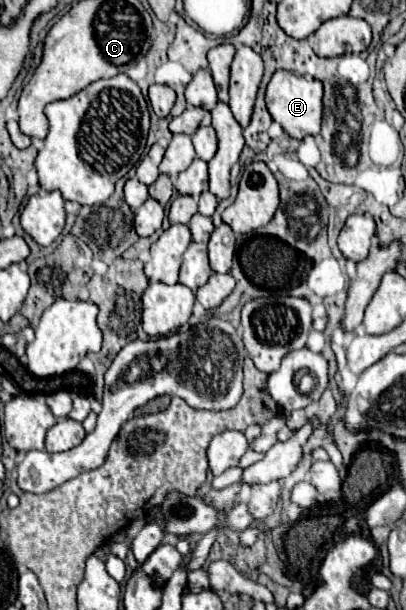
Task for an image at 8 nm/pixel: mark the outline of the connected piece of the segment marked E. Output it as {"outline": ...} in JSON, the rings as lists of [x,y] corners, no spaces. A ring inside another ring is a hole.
{"outline":[[[276,71],[266,87],[266,107],[272,119],[280,123],[290,137],[304,139],[306,135],[318,135],[322,121],[322,83],[298,77],[290,71]]]}

